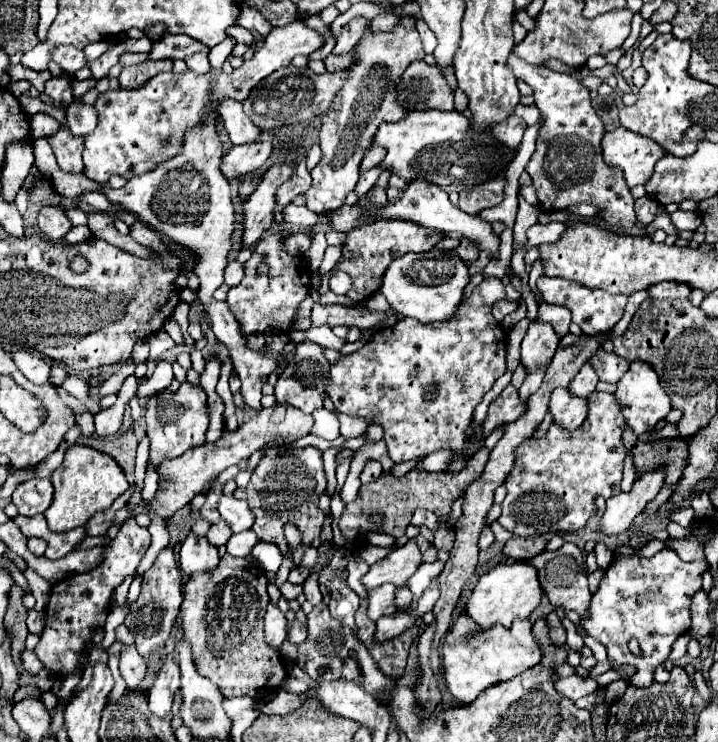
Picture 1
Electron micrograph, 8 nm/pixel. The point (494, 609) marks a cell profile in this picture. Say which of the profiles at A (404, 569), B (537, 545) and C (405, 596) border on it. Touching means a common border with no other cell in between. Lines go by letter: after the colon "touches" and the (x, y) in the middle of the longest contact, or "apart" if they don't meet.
A: apart
B: touches (513, 560)
C: apart

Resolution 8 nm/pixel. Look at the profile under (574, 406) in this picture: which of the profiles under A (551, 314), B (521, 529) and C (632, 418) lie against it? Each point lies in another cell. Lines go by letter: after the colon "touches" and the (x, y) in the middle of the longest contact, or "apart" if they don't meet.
A: apart
B: touches (575, 428)
C: apart

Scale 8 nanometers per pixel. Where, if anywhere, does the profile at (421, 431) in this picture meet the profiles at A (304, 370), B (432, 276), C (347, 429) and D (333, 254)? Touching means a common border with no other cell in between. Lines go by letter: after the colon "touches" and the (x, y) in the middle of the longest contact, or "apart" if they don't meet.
A: touches (327, 380)
B: touches (433, 321)
C: touches (355, 415)
D: apart

